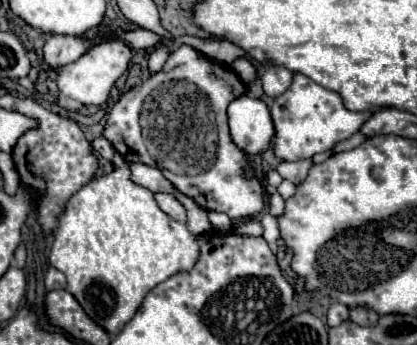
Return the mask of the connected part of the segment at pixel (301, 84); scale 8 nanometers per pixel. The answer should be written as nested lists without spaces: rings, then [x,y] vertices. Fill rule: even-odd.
[[[294,74],[290,88],[274,100],[270,112],[276,128],[274,154],[282,160],[304,160],[312,158],[318,152],[332,150],[338,142],[348,140],[352,134],[356,134],[362,128],[362,124],[372,116],[370,110],[348,110],[338,92],[326,90],[324,86],[312,82],[304,74]]]

